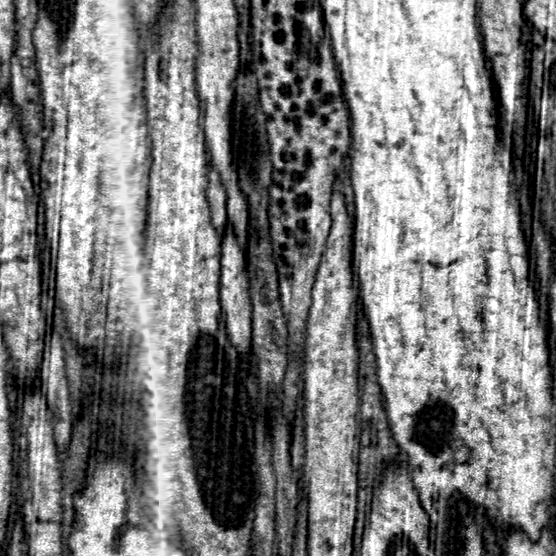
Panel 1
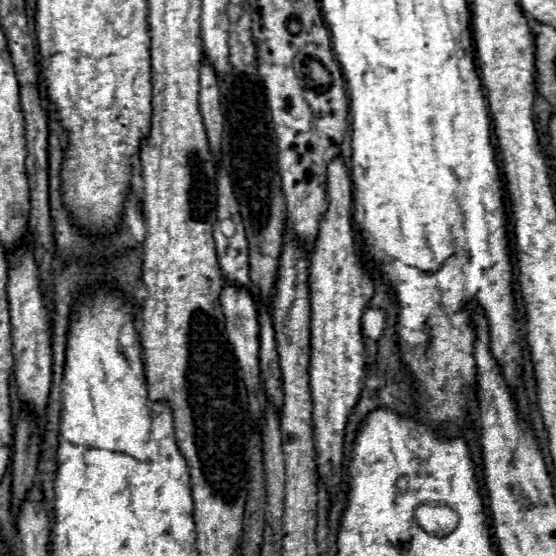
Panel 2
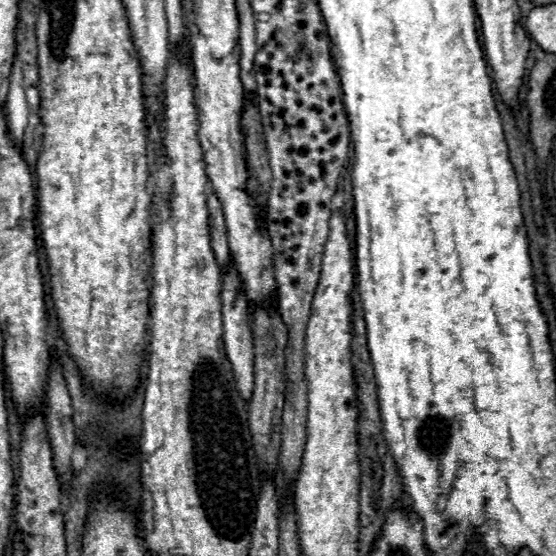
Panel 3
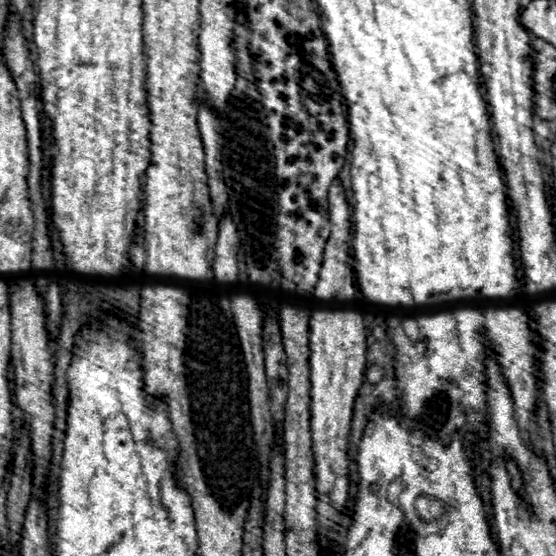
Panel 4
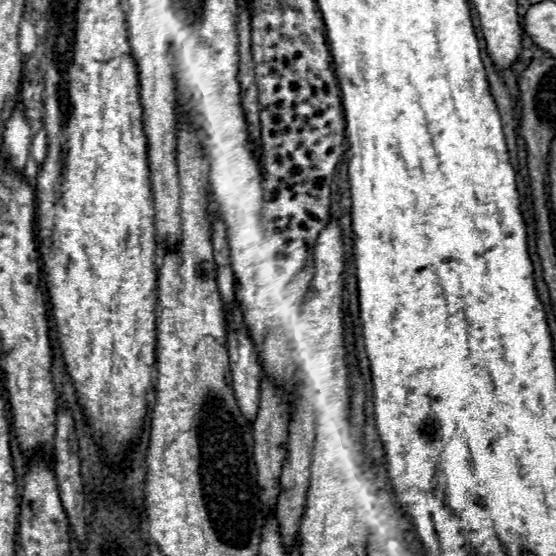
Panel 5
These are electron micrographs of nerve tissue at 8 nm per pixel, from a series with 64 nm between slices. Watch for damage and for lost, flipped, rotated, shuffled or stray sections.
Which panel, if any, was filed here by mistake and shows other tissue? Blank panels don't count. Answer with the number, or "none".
none

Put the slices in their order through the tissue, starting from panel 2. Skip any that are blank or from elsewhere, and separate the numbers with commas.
2, 4, 1, 3, 5

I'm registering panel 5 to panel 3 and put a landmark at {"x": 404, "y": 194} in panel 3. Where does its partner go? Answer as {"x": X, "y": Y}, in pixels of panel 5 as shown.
{"x": 400, "y": 187}

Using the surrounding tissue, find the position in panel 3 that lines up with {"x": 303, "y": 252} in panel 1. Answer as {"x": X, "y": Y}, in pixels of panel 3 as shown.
{"x": 303, "y": 260}

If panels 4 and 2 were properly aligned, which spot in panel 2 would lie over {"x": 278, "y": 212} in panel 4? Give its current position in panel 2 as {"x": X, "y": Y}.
{"x": 278, "y": 198}

